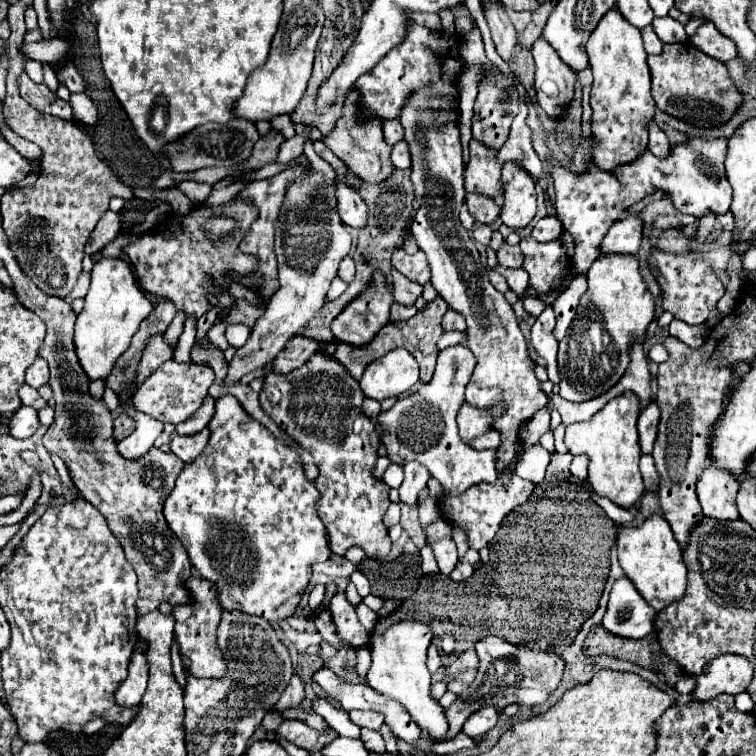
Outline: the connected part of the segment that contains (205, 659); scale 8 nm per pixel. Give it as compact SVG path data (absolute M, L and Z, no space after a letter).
M190 578L188 588L190 588L192 596L196 598L196 602L200 602L200 614L194 614L194 608L190 604L188 606L174 606L174 620L176 620L174 634L180 644L180 654L192 662L192 666L190 666L192 676L220 680L222 676L226 676L226 662L222 660L222 650L216 646L216 628L220 624L222 610L216 600L214 584L210 584L208 580Z

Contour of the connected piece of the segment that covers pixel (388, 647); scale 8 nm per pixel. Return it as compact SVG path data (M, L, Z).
M400 620L380 636L370 642L372 664L368 668L368 686L380 694L392 696L406 706L412 720L426 732L436 738L442 738L448 732L448 722L444 708L430 696L430 672L426 668L426 652L432 640L432 630L418 620Z

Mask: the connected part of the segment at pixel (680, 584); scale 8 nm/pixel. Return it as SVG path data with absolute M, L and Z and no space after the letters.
M654 514L638 528L618 530L618 560L624 574L634 583L640 595L660 612L672 602L682 600L686 590L686 566L682 562L682 550L670 532L670 526L662 514Z

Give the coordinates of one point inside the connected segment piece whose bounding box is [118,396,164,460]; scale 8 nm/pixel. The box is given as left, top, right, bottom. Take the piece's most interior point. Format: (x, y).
(138, 443)

